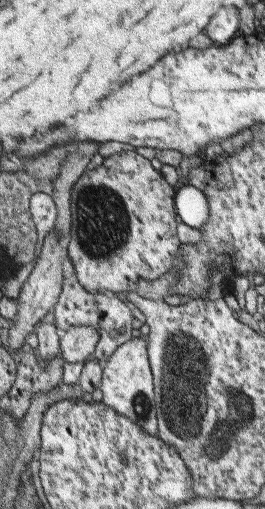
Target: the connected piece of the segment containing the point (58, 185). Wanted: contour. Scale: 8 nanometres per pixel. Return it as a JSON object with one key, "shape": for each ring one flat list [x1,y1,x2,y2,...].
{"shape":[[92,141,80,142,78,149,67,155,61,164,59,176,54,181,51,196,57,207,57,218,54,232,58,232,64,240,71,235,71,191,79,180,84,179,88,163,98,153,99,143]]}

